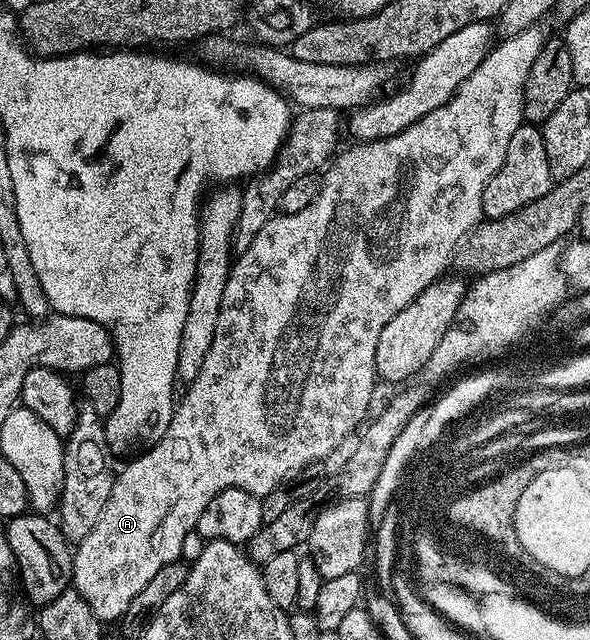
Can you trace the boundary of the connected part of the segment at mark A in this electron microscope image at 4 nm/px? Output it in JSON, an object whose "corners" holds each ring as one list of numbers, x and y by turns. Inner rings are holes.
{"corners":[[539,26,526,28,525,30,521,30,521,34,506,36,503,39,500,39,498,43,492,47,491,51,487,53,487,57,481,62,481,66,477,66,477,70,473,70,473,74,469,74,469,78,465,78,465,82,461,82,461,86,453,94,453,98,449,98,449,102,445,106,437,106,437,110,429,110,429,114,425,114,425,118,413,122,413,126,401,130,401,134,393,134,389,138,381,138,380,140,355,142,352,143,352,148,345,149,346,147,344,147,342,151,334,157,330,167,322,173,321,190,317,194,317,198,313,202,309,202,309,206,305,206,305,210,300,210,298,214,289,214,288,216,282,214,275,215,272,220,265,222,265,226,261,226,261,234,257,234,257,238,253,238,253,243,249,245,249,250,238,253,237,259,231,265,229,282,225,282,225,298,221,298,221,318,217,318,217,334,213,334,213,346,209,346,209,355,205,358,205,363,201,368,201,374,199,374,195,380,190,381,190,384,186,387,188,388,187,393,185,393,184,396,182,393,181,399,176,403,175,413,169,422,169,430,165,430,161,442,150,445,150,447,142,454,136,455,134,459,127,462,132,462,132,464,125,465,123,472,121,468,121,471,115,477,115,485,109,494,109,502,105,502,105,510,101,514,101,518,97,518,97,526,93,526,93,530,89,530,89,534,85,534,85,538,78,541,77,547,74,549,71,562,71,579,73,581,74,591,79,592,81,598,85,598,85,602,89,602,89,610,93,610,93,614,100,622,115,620,118,616,119,619,126,617,129,602,133,602,133,598,137,598,137,594,141,594,141,590,145,590,149,578,153,578,153,574,157,574,157,570,161,570,161,566,176,563,176,561,180,559,181,542,185,542,185,534,195,531,197,518,201,518,201,513,205,511,205,506,209,506,209,502,213,502,213,498,217,498,217,494,221,494,221,490,236,488,237,490,245,490,249,494,253,494,260,498,265,497,271,493,277,485,283,483,284,480,292,480,292,478,298,476,303,469,310,468,323,462,342,439,352,435,352,433,368,419,368,414,366,412,368,409,368,401,370,394,373,391,373,386,377,381,375,374,375,367,377,366,377,338,381,338,381,330,385,330,385,326,389,326,389,318,401,314,401,310,405,310,405,306,409,306,409,302,413,302,413,298,417,298,417,294,421,294,421,290,428,288,434,280,440,279,440,277,446,273,443,272,446,268,450,269,452,267,455,259,455,251,459,248,460,240,462,240,467,233,474,230,484,219,483,207,481,206,481,194,485,190,489,178,493,178,493,174,497,174,501,162,505,162,505,150,509,150,509,138,513,138,514,132,525,123,523,118,523,91,525,90,525,82,529,75,529,70,532,69,533,62,536,61,537,54,541,52,545,41,545,34,543,34,540,28,541,27]]}

